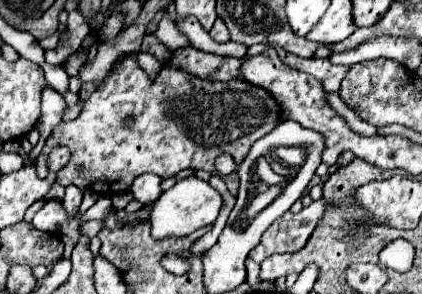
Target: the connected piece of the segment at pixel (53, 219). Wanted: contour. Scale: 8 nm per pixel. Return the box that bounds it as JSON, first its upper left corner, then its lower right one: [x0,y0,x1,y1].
[32,199,72,233]

